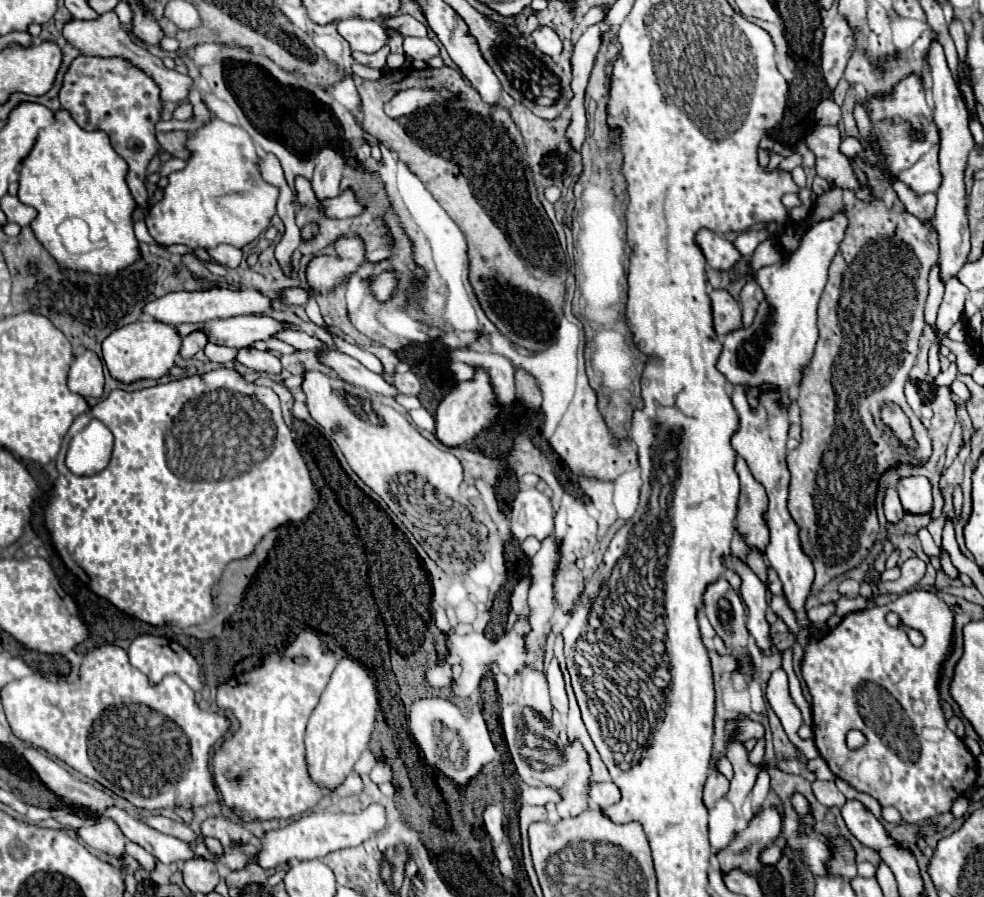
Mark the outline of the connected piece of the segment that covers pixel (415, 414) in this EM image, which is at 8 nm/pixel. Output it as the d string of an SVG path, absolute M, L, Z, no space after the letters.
M418 408L418 410L410 410L408 412L410 418L414 420L416 426L420 426L422 430L428 430L428 432L434 432L434 418L424 410L424 408Z

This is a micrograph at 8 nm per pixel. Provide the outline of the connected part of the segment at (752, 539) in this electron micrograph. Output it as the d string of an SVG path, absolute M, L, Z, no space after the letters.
M744 458L736 460L736 472L740 476L740 496L738 496L738 534L742 536L746 546L756 546L764 550L768 544L768 530L764 530L764 506L768 506L768 496L764 494L764 486L756 482L748 470L748 464Z

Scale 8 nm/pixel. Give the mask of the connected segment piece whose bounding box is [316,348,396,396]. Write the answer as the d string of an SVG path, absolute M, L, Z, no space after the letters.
M326 348L318 350L316 358L318 358L320 364L328 366L332 372L336 372L348 384L354 384L354 386L364 388L368 392L386 394L386 396L394 396L396 394L394 386L390 386L378 374L370 372L368 368L364 368L356 358L340 352L340 350L326 350Z

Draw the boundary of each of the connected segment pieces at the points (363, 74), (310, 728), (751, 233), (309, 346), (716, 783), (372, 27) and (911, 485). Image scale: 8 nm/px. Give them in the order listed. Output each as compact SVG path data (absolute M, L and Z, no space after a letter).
M354 64L354 66L352 66L352 72L354 72L356 76L360 76L360 78L364 78L364 80L378 80L378 78L382 76L378 70L368 68L368 66L362 66L362 64Z
M350 656L340 658L306 726L306 738L304 738L306 764L312 782L334 792L346 780L356 760L360 758L360 752L368 748L368 740L374 730L376 710L378 710L378 690L374 678L362 664L358 664Z
M748 230L748 232L742 232L732 244L734 248L744 256L744 258L750 258L752 252L756 250L756 246L760 242L766 240L766 232L764 230Z
M280 330L274 334L274 338L290 344L294 350L316 350L316 346L324 346L318 338L312 338L304 332L294 332L294 330Z
M710 770L710 776L706 780L706 786L704 786L704 806L708 810L712 810L712 806L728 792L728 780L718 774L716 770Z
M352 18L352 20L340 22L336 30L350 44L352 50L358 50L364 54L374 54L388 40L388 32L378 22L360 22Z
M908 476L898 480L898 496L904 510L912 514L932 512L932 486L926 476Z

